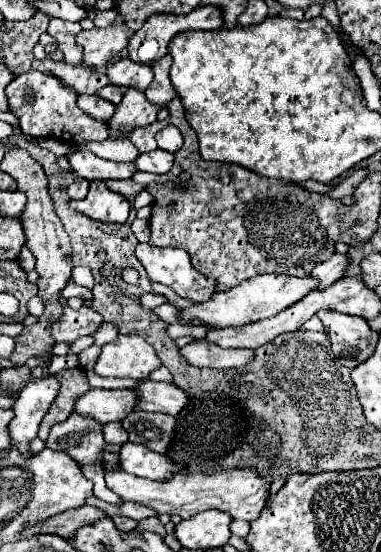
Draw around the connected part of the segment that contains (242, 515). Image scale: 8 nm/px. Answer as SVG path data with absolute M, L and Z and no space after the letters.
M108 470L106 486L116 492L124 502L138 502L158 514L178 514L180 518L192 518L198 512L216 508L228 512L236 520L252 522L264 508L270 488L270 476L263 477L254 470L228 470L220 474L174 474L168 480L146 480L124 470Z

